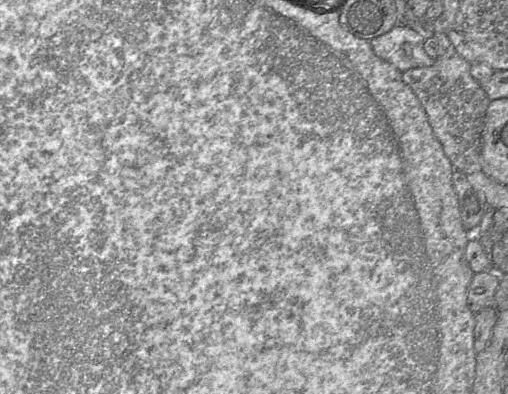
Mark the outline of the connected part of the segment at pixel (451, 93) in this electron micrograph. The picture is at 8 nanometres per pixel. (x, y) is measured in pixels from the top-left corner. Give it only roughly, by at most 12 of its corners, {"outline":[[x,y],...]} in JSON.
{"outline":[[444,33],[402,73],[455,170],[480,172],[491,100]]}

